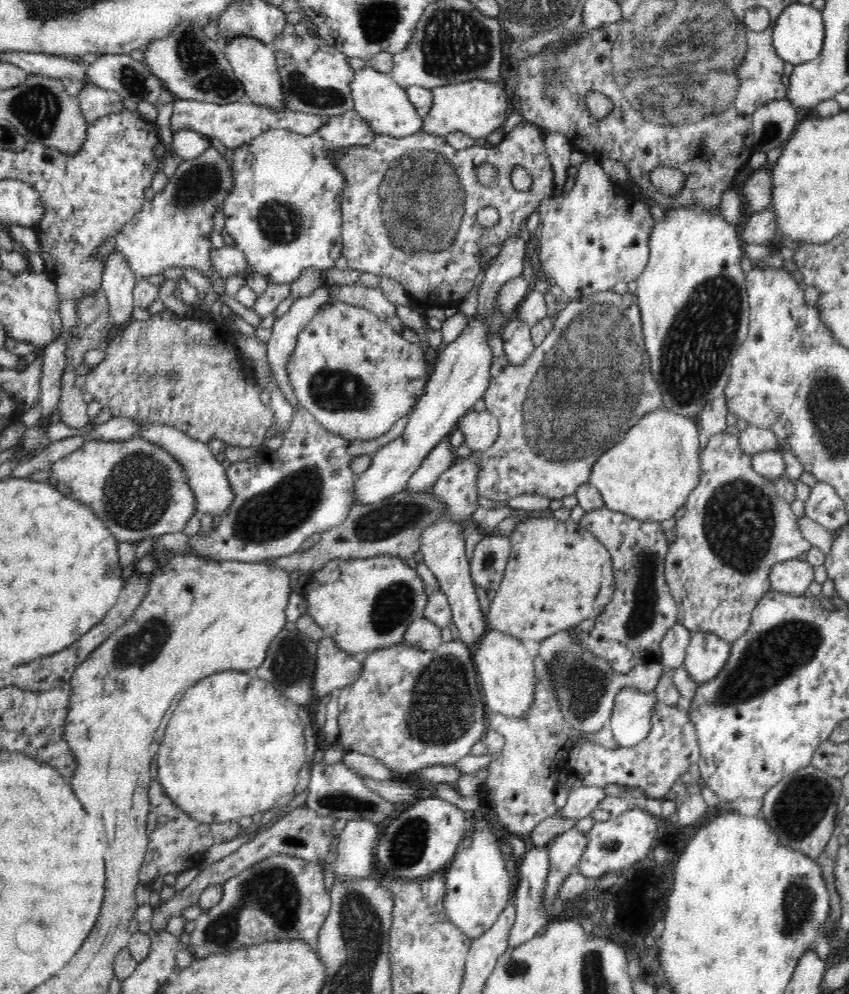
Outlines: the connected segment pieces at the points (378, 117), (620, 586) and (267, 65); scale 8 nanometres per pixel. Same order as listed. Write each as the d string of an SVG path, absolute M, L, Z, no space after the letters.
M368 65L354 73L350 84L353 109L366 121L375 134L385 134L402 138L421 132L423 117L410 103L407 93L392 78L391 73L372 70Z
M605 506L586 512L579 524L610 553L616 584L610 602L605 606L602 614L595 618L593 629L590 632L580 631L580 634L576 636L578 644L598 658L609 662L616 672L622 674L630 672L636 666L660 663L662 660L661 641L667 634L667 630L672 628L678 620L676 601L672 598L665 580L666 554L669 550L665 530L659 522L638 521L613 512Z
M246 36L232 38L222 47L226 59L233 69L234 76L243 85L246 92L246 101L259 106L267 106L272 109L286 109L284 106L284 94L282 80L277 68L275 53L262 41Z

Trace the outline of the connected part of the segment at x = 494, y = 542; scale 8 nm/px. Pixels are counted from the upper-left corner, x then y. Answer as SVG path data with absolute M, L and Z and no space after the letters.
M490 534L476 544L469 562L473 582L484 590L498 590L509 560L510 536Z

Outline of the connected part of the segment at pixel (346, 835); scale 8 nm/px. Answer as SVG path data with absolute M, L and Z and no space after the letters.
M348 820L339 835L337 845L337 860L332 865L335 878L344 882L348 880L362 880L362 876L377 873L374 861L374 844L378 840L380 827L367 820Z

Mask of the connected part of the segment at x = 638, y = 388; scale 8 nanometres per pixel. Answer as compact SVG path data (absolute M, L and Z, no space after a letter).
M610 291L594 293L580 300L566 301L564 307L557 314L553 329L542 339L542 344L534 349L530 354L530 358L525 359L520 365L511 363L505 354L502 354L498 360L493 360L490 368L490 382L484 393L483 400L486 410L494 414L499 422L499 435L494 444L487 448L478 457L478 494L491 501L508 501L521 494L540 495L550 500L563 499L571 494L575 494L575 490L582 483L589 482L589 476L593 464L598 462L599 455L606 454L610 447L615 443L622 442L623 436L631 426L644 414L652 410L658 410L663 406L662 393L658 383L652 378L646 378L646 354L642 354L642 346L638 346L638 342L634 342L634 338L640 340L642 336L642 323L640 320L640 309L636 293L626 291L623 295Z

